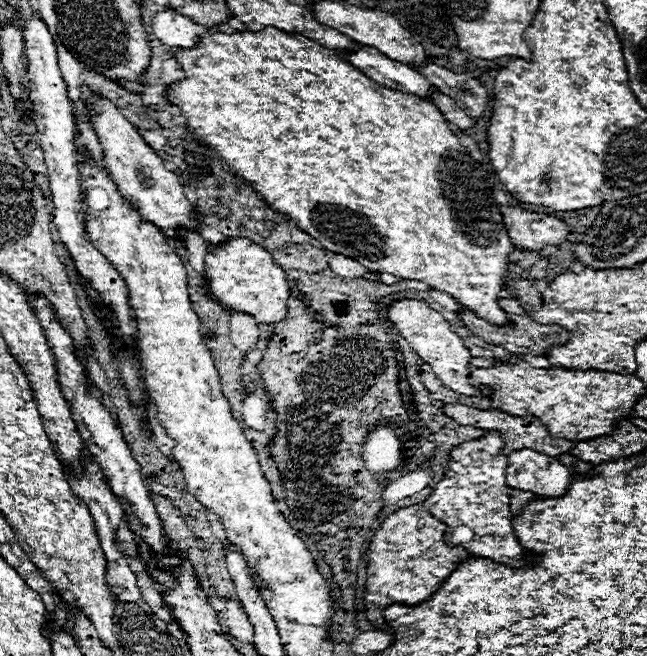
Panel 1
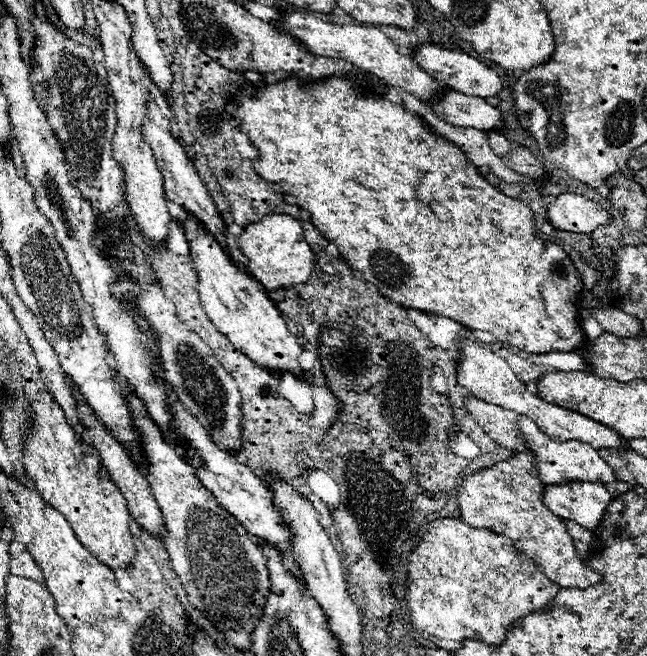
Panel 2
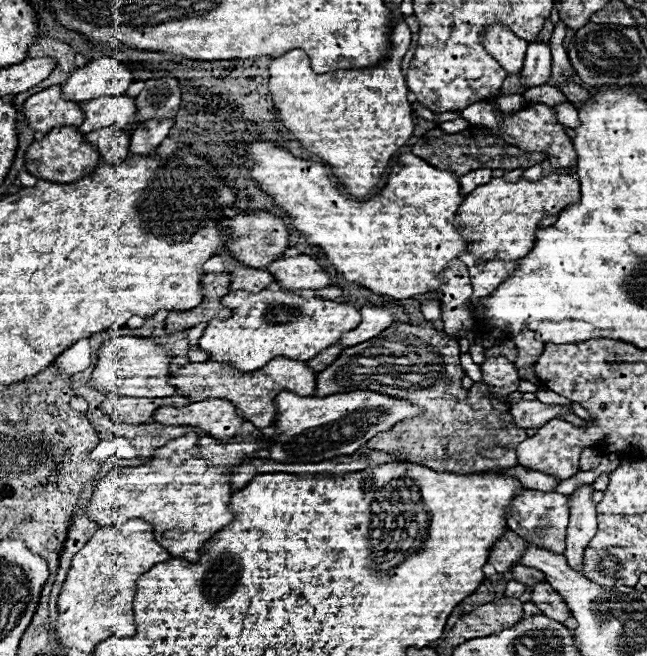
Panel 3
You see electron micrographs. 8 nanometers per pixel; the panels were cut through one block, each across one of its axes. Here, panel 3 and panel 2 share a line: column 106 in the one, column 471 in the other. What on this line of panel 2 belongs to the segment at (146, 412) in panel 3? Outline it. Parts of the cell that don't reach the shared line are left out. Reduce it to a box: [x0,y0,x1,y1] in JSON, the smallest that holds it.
[466,396,528,454]

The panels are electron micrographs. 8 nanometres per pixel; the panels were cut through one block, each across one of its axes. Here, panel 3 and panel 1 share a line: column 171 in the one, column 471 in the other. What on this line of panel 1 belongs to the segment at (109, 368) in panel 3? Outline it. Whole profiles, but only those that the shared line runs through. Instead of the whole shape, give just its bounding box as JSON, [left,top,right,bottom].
[388,300,492,396]

